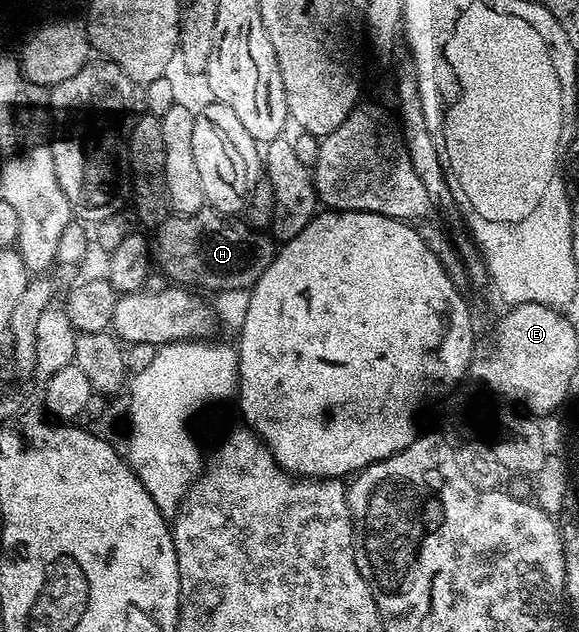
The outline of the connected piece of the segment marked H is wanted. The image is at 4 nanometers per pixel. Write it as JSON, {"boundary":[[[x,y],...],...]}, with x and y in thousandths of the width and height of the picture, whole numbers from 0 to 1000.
{"boundary":[[[356,331],[328,340],[301,339],[269,361],[268,416],[278,421],[282,434],[306,451],[325,451],[333,457],[356,454],[363,464],[392,457],[430,457],[454,438],[461,419],[468,419],[475,402],[473,380],[456,364],[432,359],[421,345],[383,340],[380,334]]]}

